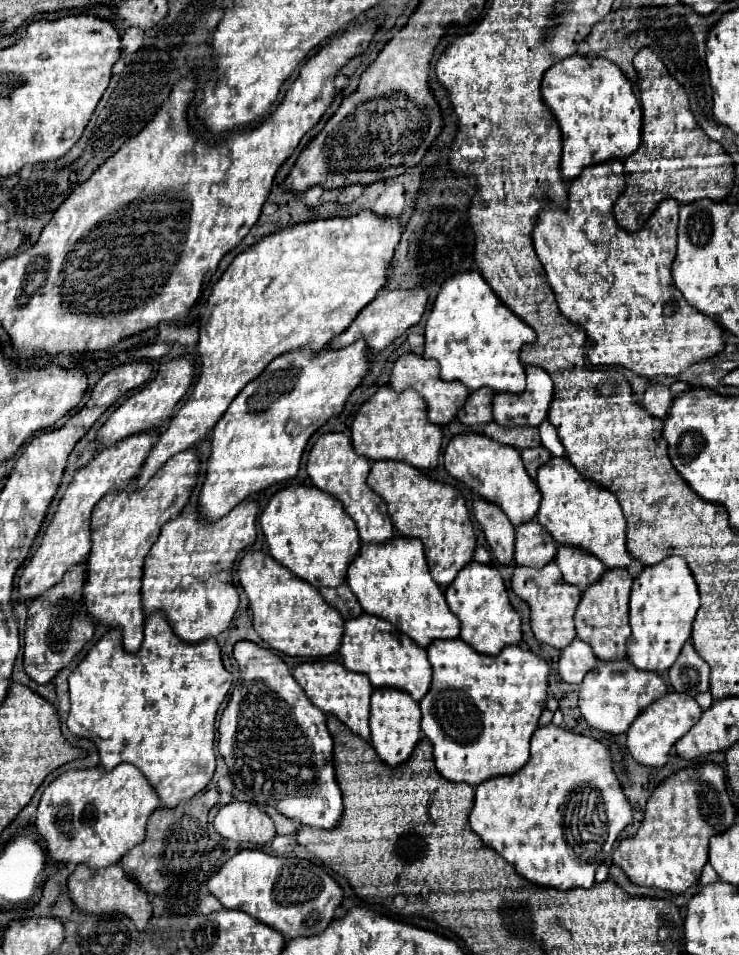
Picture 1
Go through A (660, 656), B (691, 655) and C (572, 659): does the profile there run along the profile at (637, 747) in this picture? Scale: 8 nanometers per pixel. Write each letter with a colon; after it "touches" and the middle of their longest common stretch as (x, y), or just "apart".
A: apart
B: touches (684, 693)
C: apart

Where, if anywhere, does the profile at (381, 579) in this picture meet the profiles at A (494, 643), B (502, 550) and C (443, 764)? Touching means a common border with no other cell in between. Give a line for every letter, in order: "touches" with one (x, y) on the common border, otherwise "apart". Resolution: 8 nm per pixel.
A: touches (452, 612)
B: apart
C: touches (441, 639)

